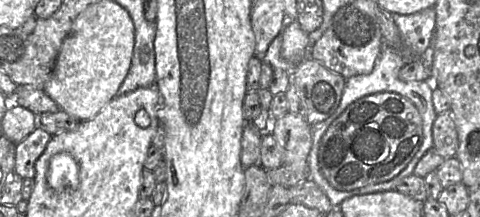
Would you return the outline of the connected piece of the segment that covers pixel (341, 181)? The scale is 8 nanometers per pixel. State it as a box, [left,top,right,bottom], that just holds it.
[319,92,423,191]

